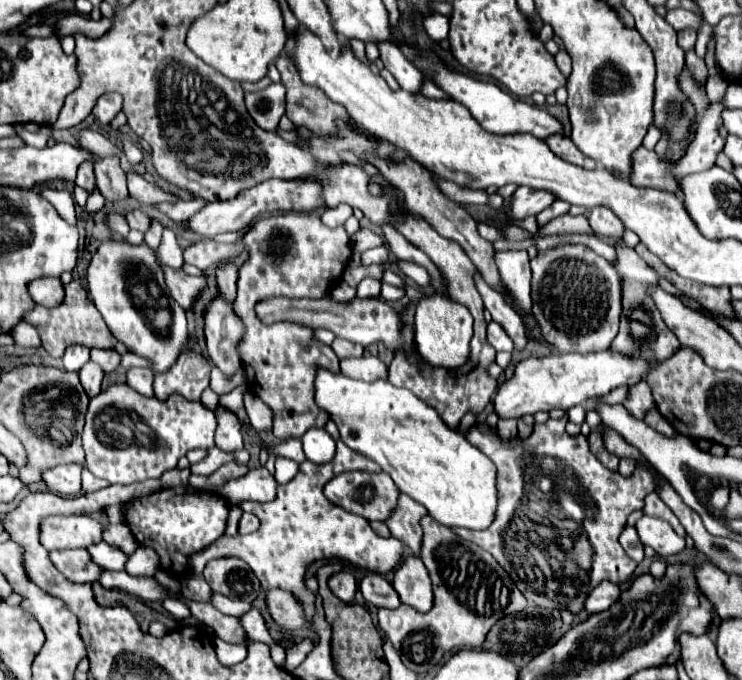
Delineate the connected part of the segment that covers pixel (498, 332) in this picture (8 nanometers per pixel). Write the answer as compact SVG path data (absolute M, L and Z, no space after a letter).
M491 321L487 327L487 341L495 351L513 351L511 337L499 325L495 325L495 321Z

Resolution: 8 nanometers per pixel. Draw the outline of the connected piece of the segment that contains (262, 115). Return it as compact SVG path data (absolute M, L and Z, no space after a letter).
M271 83L267 89L257 93L247 93L245 103L249 115L261 129L273 131L279 119L285 115L285 87L281 83Z

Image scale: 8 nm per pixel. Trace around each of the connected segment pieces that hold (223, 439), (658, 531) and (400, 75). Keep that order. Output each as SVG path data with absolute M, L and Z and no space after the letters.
M217 405L217 433L215 445L223 451L239 451L244 448L242 426L237 415L221 405Z
M641 517L637 521L637 531L639 531L639 537L645 545L653 547L657 551L657 555L661 557L669 557L669 555L675 555L679 551L685 549L685 539L679 537L665 521L661 519L655 519L655 517Z
M379 41L375 45L379 47L379 57L381 57L385 69L399 81L399 85L409 93L419 93L421 83L423 83L423 75L403 55L403 51L393 41Z

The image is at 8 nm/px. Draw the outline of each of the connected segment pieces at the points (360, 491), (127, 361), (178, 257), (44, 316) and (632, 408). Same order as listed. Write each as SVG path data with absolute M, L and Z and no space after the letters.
M349 471L333 477L325 485L325 497L333 501L335 505L343 507L349 513L361 515L369 521L387 521L391 517L391 511L397 505L399 489L393 485L393 479L387 473L365 473L365 471Z
M127 352L121 356L120 365L128 370L131 367L151 367L151 362L147 361L147 359L143 359L134 353Z
M169 229L163 231L163 241L161 241L157 253L159 253L159 257L161 257L169 267L179 269L179 267L183 265L183 249L179 247L173 231L169 231Z
M79 281L65 285L65 301L59 307L47 309L47 307L35 305L33 311L25 315L25 321L39 329L43 347L51 357L63 357L63 353L69 345L85 345L89 349L93 349L93 347L113 349L113 345L117 343L117 339L109 333L105 321L101 321L101 315L97 313L97 307L89 299L87 289Z
M641 381L639 385L629 387L627 399L621 403L631 417L643 421L643 417L647 415L647 411L655 409L655 401L651 397L651 387L647 385L647 381Z

